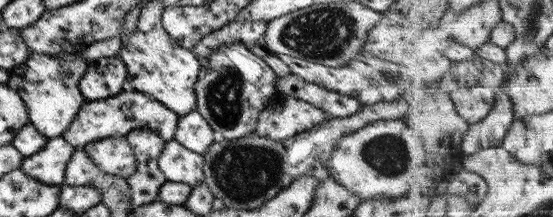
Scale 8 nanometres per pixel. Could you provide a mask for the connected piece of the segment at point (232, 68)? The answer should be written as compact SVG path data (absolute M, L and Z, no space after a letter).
M240 42L224 44L209 54L207 58L208 68L199 73L197 83L194 86L195 97L197 97L194 110L209 123L216 138L235 140L254 133L257 116L265 108L269 98L276 93L275 73L262 58L255 56Z

